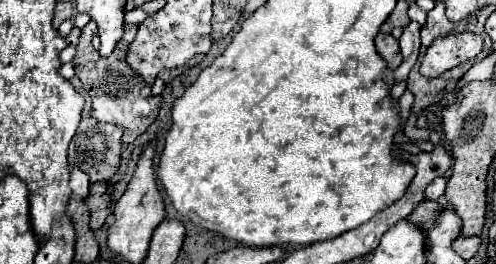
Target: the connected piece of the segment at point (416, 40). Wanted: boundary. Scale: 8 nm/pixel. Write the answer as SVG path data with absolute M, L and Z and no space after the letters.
M412 21L408 27L404 27L404 33L400 37L400 51L404 55L404 63L394 71L396 81L402 81L408 77L410 69L414 67L420 51L420 25Z

